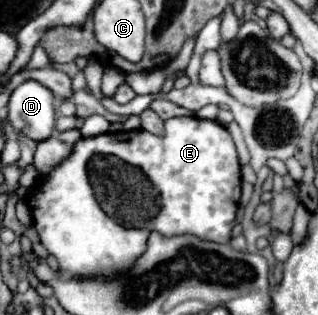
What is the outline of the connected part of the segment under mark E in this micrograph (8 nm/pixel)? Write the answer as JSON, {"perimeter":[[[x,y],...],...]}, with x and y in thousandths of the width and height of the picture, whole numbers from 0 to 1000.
{"perimeter":[[[538,371],[519,384],[519,429],[494,435],[469,416],[431,410],[431,416],[368,416],[368,422],[324,422],[324,429],[299,429],[299,435],[255,435],[236,467],[223,473],[223,492],[211,492],[211,505],[198,505],[198,517],[186,517],[186,530],[167,530],[148,556],[135,556],[135,575],[123,587],[123,600],[110,600],[91,625],[85,625],[85,651],[104,676],[104,721],[123,740],[129,771],[148,784],[148,797],[160,810],[179,816],[186,848],[223,873],[242,879],[318,879],[318,873],[355,873],[374,860],[393,860],[418,841],[418,829],[456,797],[456,771],[462,771],[462,746],[475,733],[500,733],[506,746],[575,746],[575,740],[601,740],[626,759],[651,759],[651,765],[682,765],[682,771],[720,771],[726,759],[726,727],[733,727],[733,702],[739,702],[739,670],[752,657],[752,625],[758,625],[758,543],[752,543],[752,505],[745,505],[745,473],[739,454],[720,429],[720,416],[689,397],[682,384],[651,384],[651,378],[626,378],[626,371]]]}

